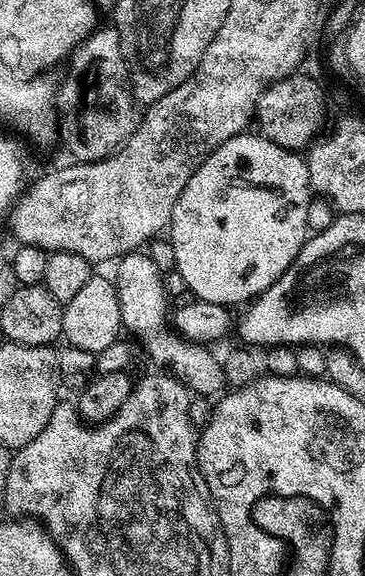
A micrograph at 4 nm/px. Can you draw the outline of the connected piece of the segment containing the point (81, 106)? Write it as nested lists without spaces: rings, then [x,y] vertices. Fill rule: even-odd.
[[[114,25],[105,26],[95,29],[71,53],[66,67],[67,75],[64,78],[62,75],[55,96],[59,136],[75,162],[96,162],[115,153],[130,140],[141,117],[135,95],[131,93],[129,71],[121,52],[119,33]],[[79,70],[83,71],[79,74]]]

